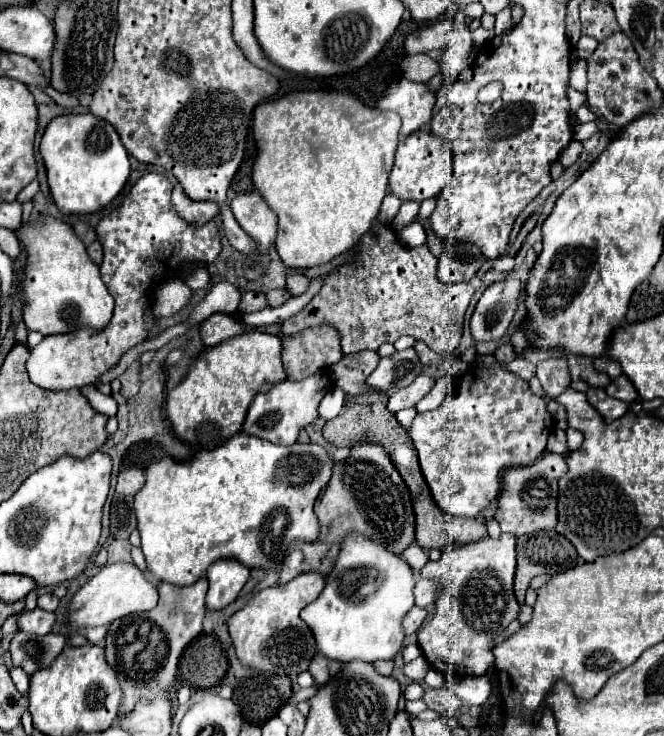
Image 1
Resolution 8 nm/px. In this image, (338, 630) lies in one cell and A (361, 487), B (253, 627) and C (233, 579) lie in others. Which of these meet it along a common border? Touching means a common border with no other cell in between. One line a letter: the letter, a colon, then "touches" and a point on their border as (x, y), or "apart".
A: touches (367, 539)
B: touches (305, 621)
C: apart

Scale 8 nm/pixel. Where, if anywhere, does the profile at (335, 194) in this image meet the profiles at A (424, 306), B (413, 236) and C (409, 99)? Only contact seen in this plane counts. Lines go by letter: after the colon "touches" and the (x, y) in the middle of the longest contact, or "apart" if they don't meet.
A: touches (366, 233)
B: apart
C: touches (395, 113)

